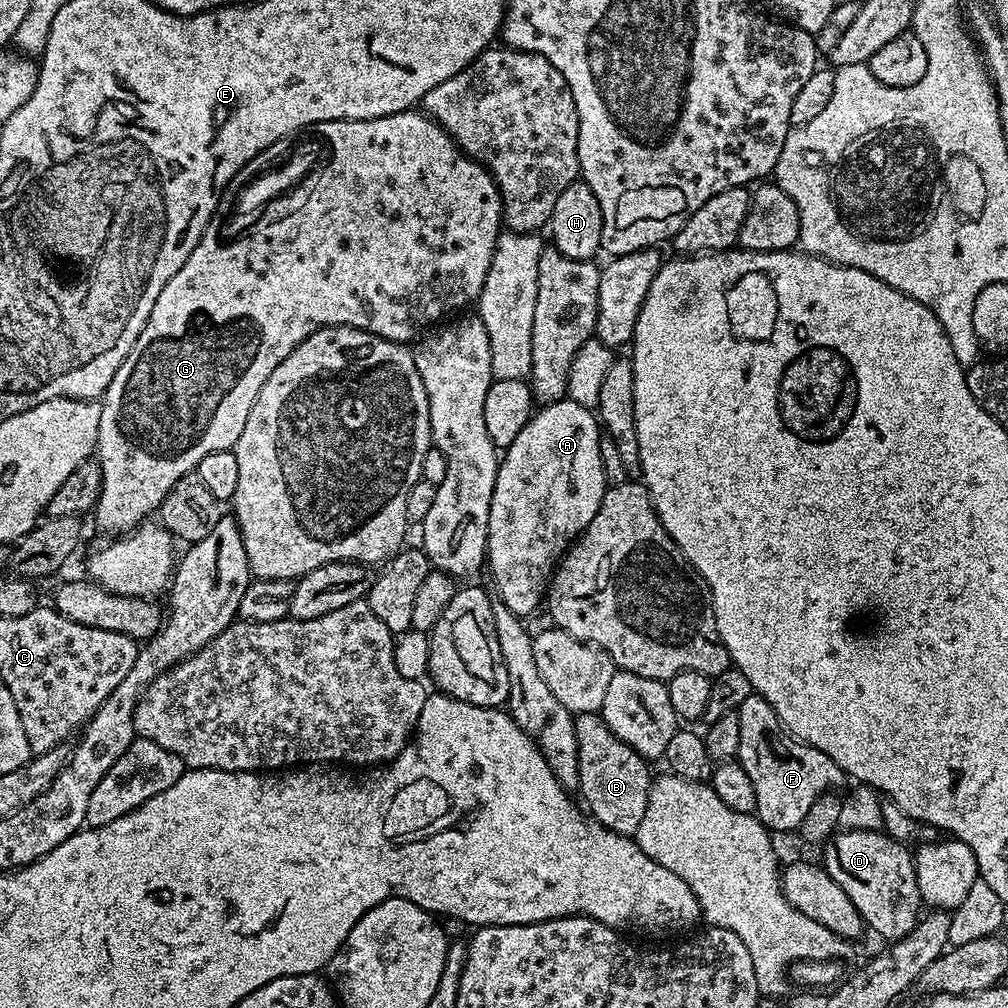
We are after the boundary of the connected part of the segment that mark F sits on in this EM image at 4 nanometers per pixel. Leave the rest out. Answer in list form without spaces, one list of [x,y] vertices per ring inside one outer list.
[[[754,694],[746,698],[735,713],[740,731],[738,763],[750,774],[750,782],[754,785],[754,814],[769,833],[795,833],[816,799],[829,790],[840,790],[846,783],[845,774],[825,752],[797,740],[784,727],[770,702],[760,696]]]

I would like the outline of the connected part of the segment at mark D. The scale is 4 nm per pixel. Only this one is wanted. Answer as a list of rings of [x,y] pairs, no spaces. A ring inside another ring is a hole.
[[[854,828],[837,831],[823,849],[822,867],[828,871],[830,878],[834,878],[834,882],[838,882],[838,886],[842,886],[842,890],[846,890],[865,925],[888,940],[884,942],[903,940],[922,916],[916,862],[908,848],[907,843],[895,840],[883,830]]]

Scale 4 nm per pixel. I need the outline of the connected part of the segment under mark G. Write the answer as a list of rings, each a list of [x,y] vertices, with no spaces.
[[[420,110],[395,112],[369,120],[327,120],[318,126],[318,132],[324,135],[323,143],[327,151],[328,148],[332,151],[332,157],[319,165],[311,179],[305,178],[299,182],[298,191],[304,196],[290,201],[285,208],[279,208],[276,202],[267,203],[252,221],[257,220],[245,228],[232,228],[229,232],[220,233],[219,219],[212,219],[198,246],[194,246],[190,258],[186,258],[182,270],[178,270],[178,274],[174,274],[174,278],[162,286],[162,294],[158,294],[158,302],[154,302],[154,310],[150,310],[150,318],[142,334],[138,334],[130,354],[126,354],[122,366],[118,366],[110,386],[104,392],[96,439],[102,486],[96,499],[94,517],[97,526],[109,532],[109,537],[127,534],[145,523],[146,518],[151,517],[148,516],[151,512],[152,515],[159,513],[160,503],[166,494],[170,494],[174,482],[183,476],[193,475],[198,462],[202,462],[206,454],[235,449],[238,434],[242,434],[246,418],[250,418],[250,406],[254,406],[254,398],[258,398],[258,390],[262,390],[266,378],[274,374],[274,366],[278,366],[278,362],[289,356],[310,334],[327,328],[329,324],[348,324],[351,328],[366,330],[387,340],[408,342],[421,330],[443,321],[444,311],[448,307],[464,308],[467,304],[472,306],[477,303],[487,271],[490,270],[496,240],[502,231],[500,191],[491,172],[471,156],[465,156],[450,133],[437,120]]]

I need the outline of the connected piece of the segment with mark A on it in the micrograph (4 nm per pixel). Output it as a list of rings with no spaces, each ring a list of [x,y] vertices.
[[[565,398],[543,405],[526,426],[522,426],[518,438],[503,449],[490,502],[486,566],[492,570],[496,582],[495,595],[522,618],[528,618],[539,604],[545,603],[550,581],[565,552],[586,526],[590,526],[594,514],[598,514],[598,506],[602,506],[606,481],[600,457],[601,435],[602,428],[593,409],[578,406],[578,402]]]

